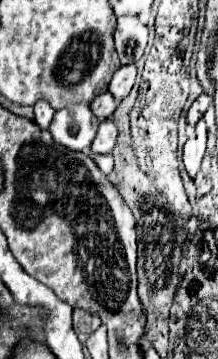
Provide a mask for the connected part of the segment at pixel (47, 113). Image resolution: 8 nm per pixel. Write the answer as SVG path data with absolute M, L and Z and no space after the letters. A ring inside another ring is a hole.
M39 100L35 104L35 122L39 124L41 130L47 130L49 128L49 124L53 120L53 114L55 114L55 110L49 104L45 104L45 100Z

